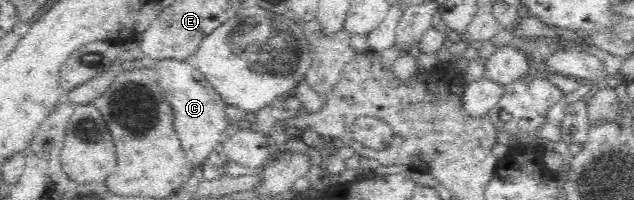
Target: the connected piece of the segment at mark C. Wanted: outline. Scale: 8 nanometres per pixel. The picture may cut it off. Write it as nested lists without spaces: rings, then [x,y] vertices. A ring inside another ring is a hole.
[[[163,59],[156,62],[156,71],[161,87],[167,89],[167,101],[173,106],[174,121],[184,153],[188,159],[201,166],[203,162],[215,156],[215,148],[223,141],[223,132],[229,124],[225,114],[227,104],[215,91],[210,80],[191,61],[177,59]]]

